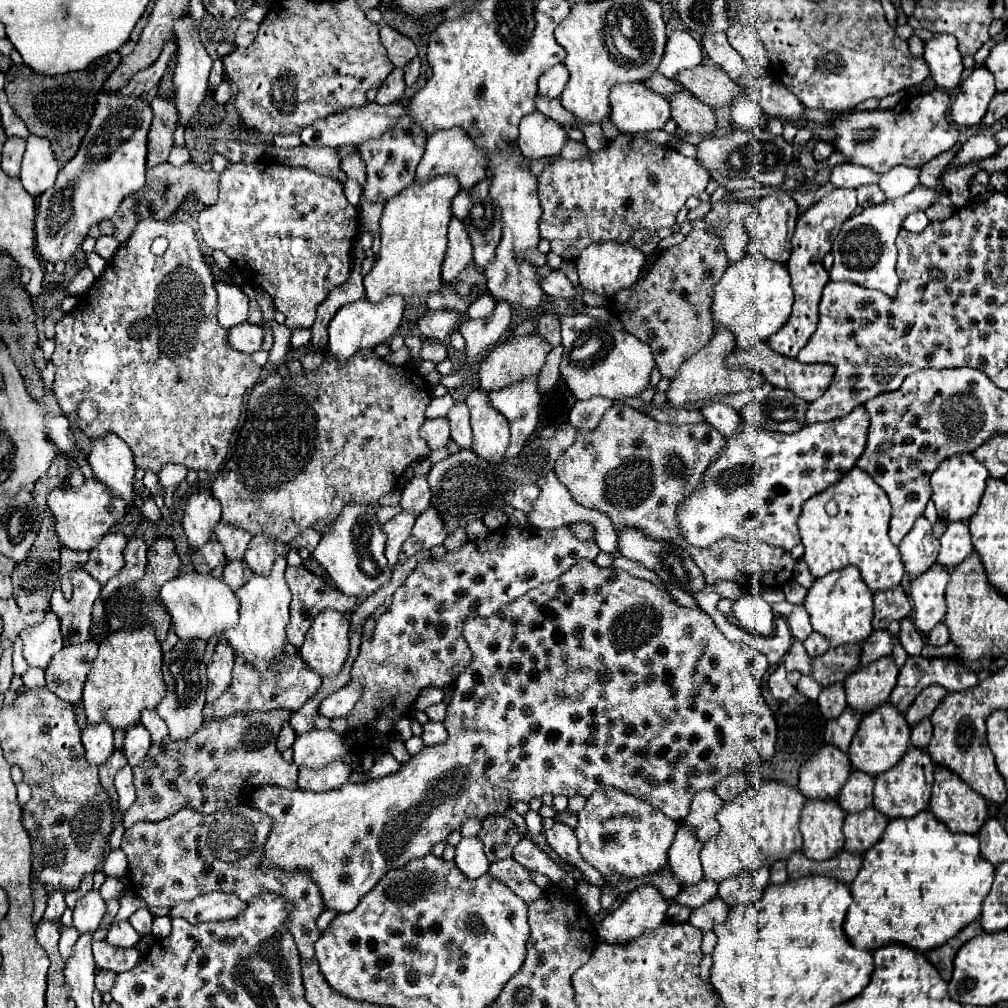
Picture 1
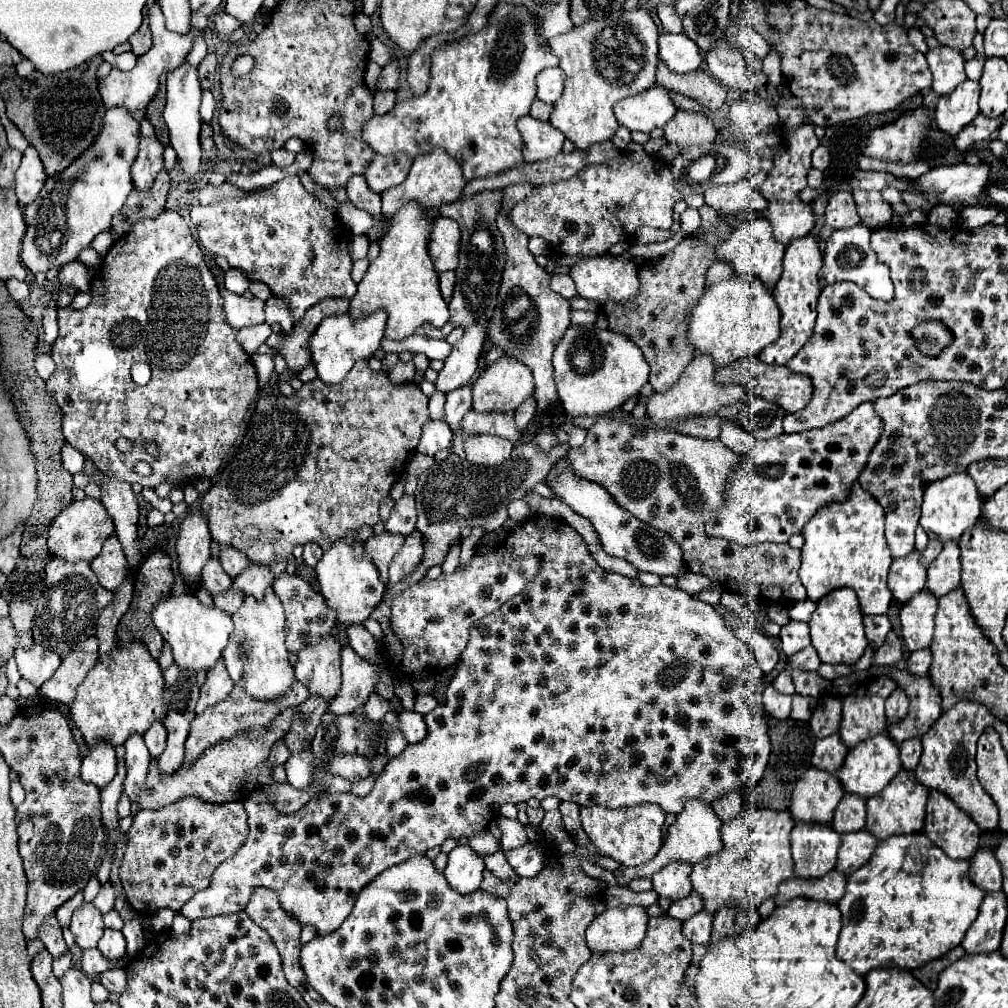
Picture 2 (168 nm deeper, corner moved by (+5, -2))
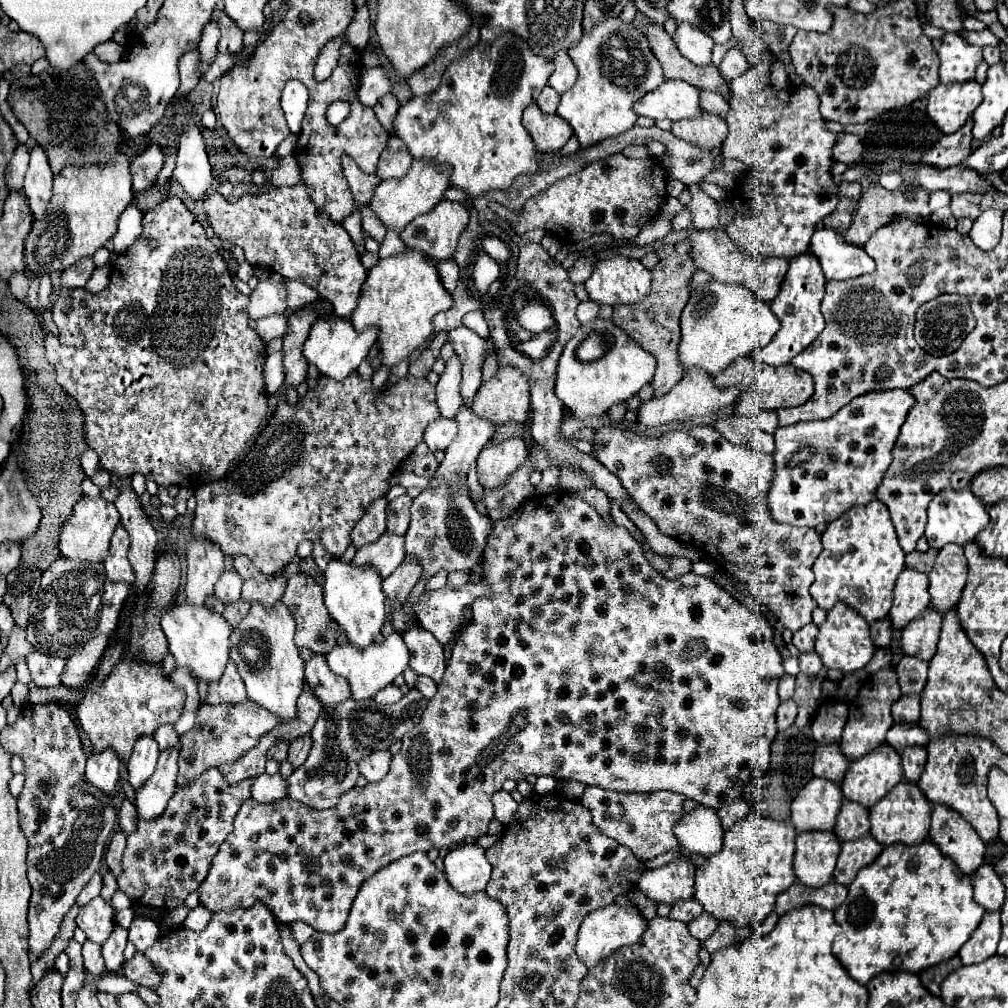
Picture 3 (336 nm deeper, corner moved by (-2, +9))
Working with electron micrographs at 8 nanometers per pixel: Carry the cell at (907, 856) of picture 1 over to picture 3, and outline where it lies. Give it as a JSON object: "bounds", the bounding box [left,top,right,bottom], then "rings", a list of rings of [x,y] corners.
{"bounds":[833,840,983,984],"rings":[[[923,840],[923,844],[915,844],[915,848],[891,844],[891,848],[883,848],[873,864],[859,870],[857,878],[849,884],[847,900],[835,910],[841,932],[835,936],[833,954],[843,962],[851,978],[861,984],[867,984],[879,972],[905,970],[917,974],[923,968],[955,956],[979,926],[983,914],[983,908],[973,900],[971,876],[959,876],[955,864],[945,856],[939,856],[939,848],[935,848],[931,840]]]}

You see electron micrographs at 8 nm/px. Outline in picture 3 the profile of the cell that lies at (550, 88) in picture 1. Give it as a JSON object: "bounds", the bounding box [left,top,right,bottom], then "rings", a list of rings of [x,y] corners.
{"bounds":[549,52,577,94],"rings":[[[557,52],[555,58],[553,58],[553,64],[555,64],[555,70],[549,76],[549,86],[553,90],[557,90],[559,94],[563,94],[565,90],[569,90],[575,84],[575,80],[577,80],[577,68],[571,62],[571,58],[569,58],[567,52]]]}

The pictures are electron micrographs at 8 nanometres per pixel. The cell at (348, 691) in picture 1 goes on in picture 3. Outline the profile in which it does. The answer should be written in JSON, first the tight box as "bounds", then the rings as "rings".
{"bounds":[327,632,409,700],"rings":[[[393,632],[385,636],[381,642],[369,644],[367,648],[355,648],[353,644],[337,644],[327,654],[327,662],[335,674],[347,678],[351,686],[351,698],[365,700],[365,698],[371,698],[377,690],[393,684],[395,676],[399,676],[409,662],[409,650],[403,642],[403,636],[399,632]]]}

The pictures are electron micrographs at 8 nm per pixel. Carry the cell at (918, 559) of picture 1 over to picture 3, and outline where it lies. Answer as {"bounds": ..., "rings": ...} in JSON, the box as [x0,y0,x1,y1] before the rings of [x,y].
{"bounds":[889,566,931,628],"rings":[[[907,566],[895,582],[893,594],[895,598],[889,616],[895,628],[903,628],[929,606],[927,600],[931,600],[931,596],[927,596],[927,574]]]}

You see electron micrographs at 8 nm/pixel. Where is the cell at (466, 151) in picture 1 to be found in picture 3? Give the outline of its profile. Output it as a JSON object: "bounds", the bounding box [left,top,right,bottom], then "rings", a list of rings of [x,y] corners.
{"bounds":[369,160,451,232],"rings":[[[413,160],[411,170],[403,178],[383,180],[375,188],[375,194],[369,206],[387,228],[401,232],[411,220],[415,220],[419,214],[427,214],[443,200],[445,190],[451,186],[451,180],[447,180],[447,176],[451,176],[451,168],[447,166],[439,168],[437,164],[431,164],[429,160]]]}

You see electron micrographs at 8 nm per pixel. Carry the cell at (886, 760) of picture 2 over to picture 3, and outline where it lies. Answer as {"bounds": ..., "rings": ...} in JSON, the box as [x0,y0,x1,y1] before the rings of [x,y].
{"bounds":[841,744,903,808],"rings":[[[881,744],[867,756],[849,764],[841,790],[847,800],[855,800],[869,808],[899,780],[903,780],[901,758],[889,744]]]}

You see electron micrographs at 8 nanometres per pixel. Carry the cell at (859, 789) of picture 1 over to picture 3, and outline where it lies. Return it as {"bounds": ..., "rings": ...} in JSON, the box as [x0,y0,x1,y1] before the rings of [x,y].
{"bounds":[833,800,869,840],"rings":[[[847,800],[841,806],[833,832],[841,840],[855,840],[859,836],[867,836],[869,834],[869,810],[863,808],[861,804]]]}

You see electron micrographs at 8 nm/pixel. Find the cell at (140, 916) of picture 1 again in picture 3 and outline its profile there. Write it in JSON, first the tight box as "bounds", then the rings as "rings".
{"bounds":[129,916,159,952],"rings":[[[137,916],[129,926],[129,940],[135,944],[139,952],[145,952],[159,938],[159,928],[153,920],[145,916]]]}

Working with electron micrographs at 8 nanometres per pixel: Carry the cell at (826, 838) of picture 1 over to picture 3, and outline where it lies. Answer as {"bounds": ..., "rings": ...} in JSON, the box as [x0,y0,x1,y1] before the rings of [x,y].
{"bounds":[793,830,841,888],"rings":[[[811,830],[797,834],[797,850],[793,860],[797,878],[811,888],[825,886],[833,876],[839,852],[841,840],[835,836],[833,830]]]}

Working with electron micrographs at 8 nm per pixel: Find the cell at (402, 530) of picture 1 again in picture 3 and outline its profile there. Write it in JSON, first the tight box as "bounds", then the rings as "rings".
{"bounds":[353,532,405,578],"rings":[[[385,532],[377,542],[365,544],[357,550],[353,564],[373,564],[379,568],[381,576],[387,578],[395,572],[395,568],[405,558],[405,538],[403,536],[391,536]]]}

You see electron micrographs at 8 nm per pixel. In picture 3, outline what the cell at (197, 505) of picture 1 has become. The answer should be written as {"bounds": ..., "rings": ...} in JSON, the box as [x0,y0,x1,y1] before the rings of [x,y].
{"bounds":[185,536,223,604],"rings":[[[193,536],[187,542],[187,582],[185,594],[193,604],[203,604],[207,596],[213,594],[213,586],[223,572],[223,552],[217,544],[211,544],[207,538]]]}

